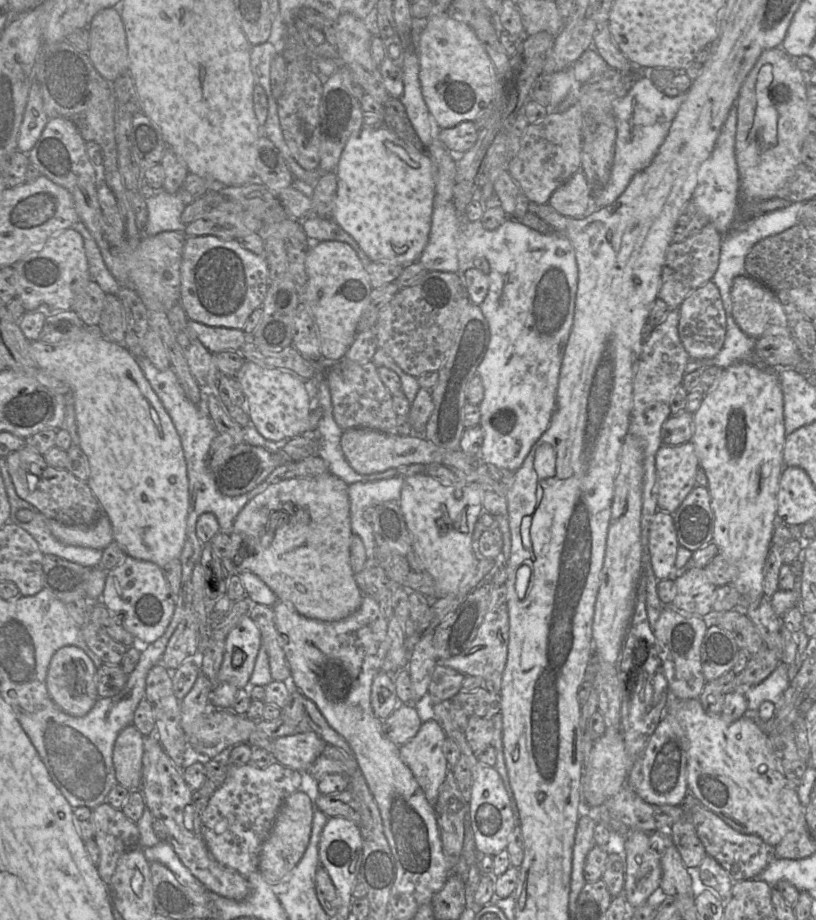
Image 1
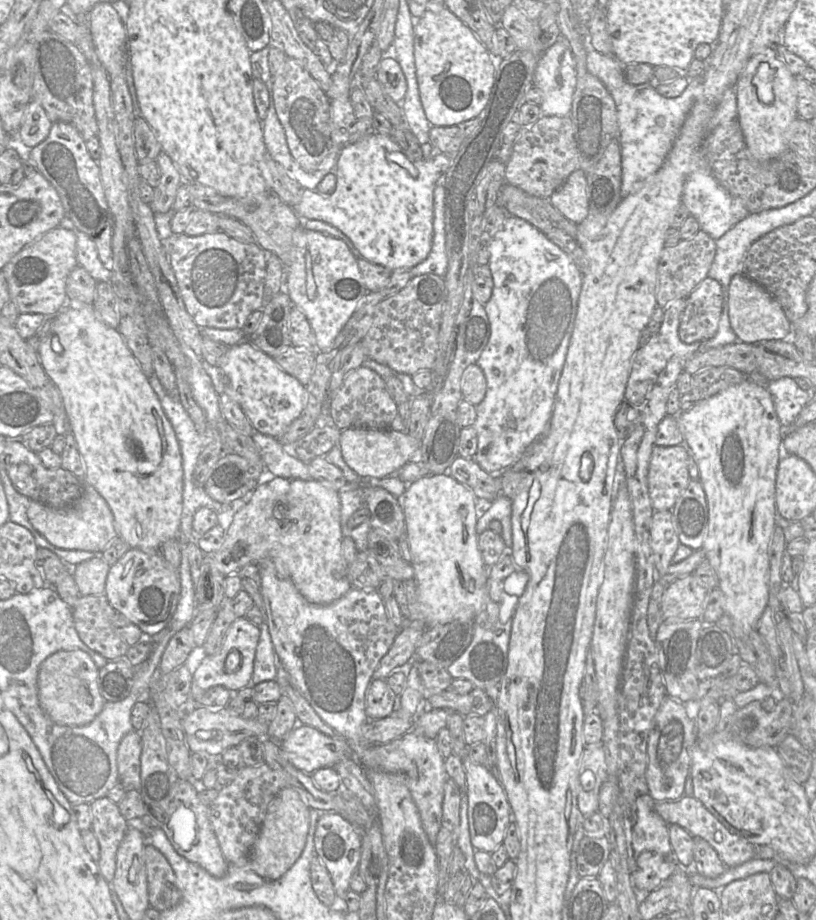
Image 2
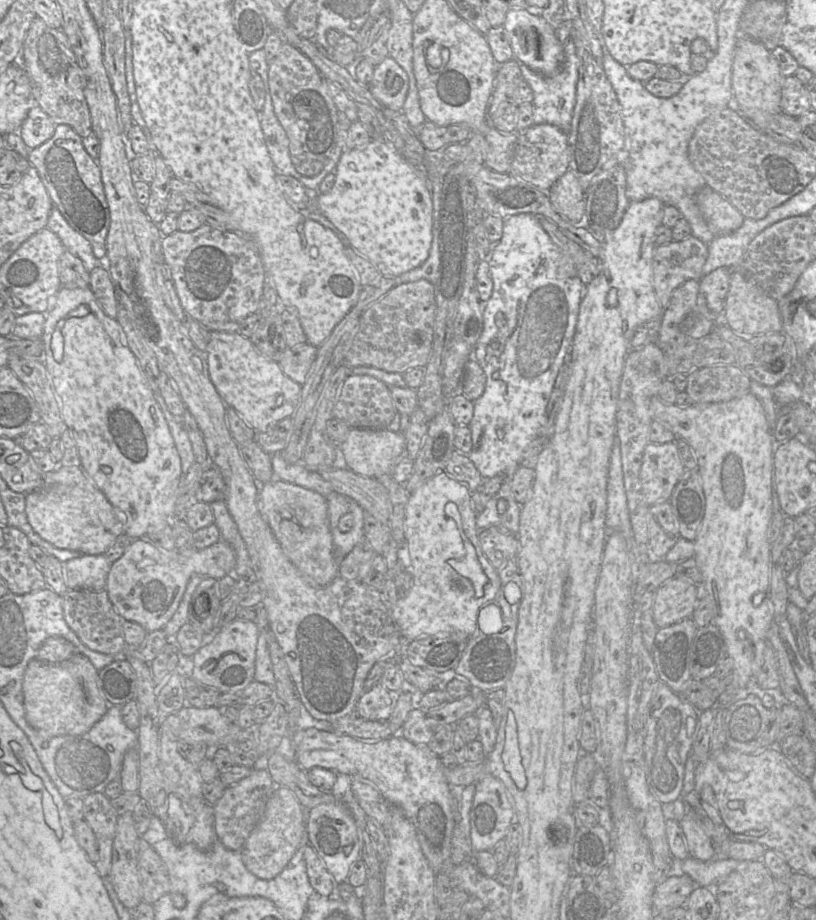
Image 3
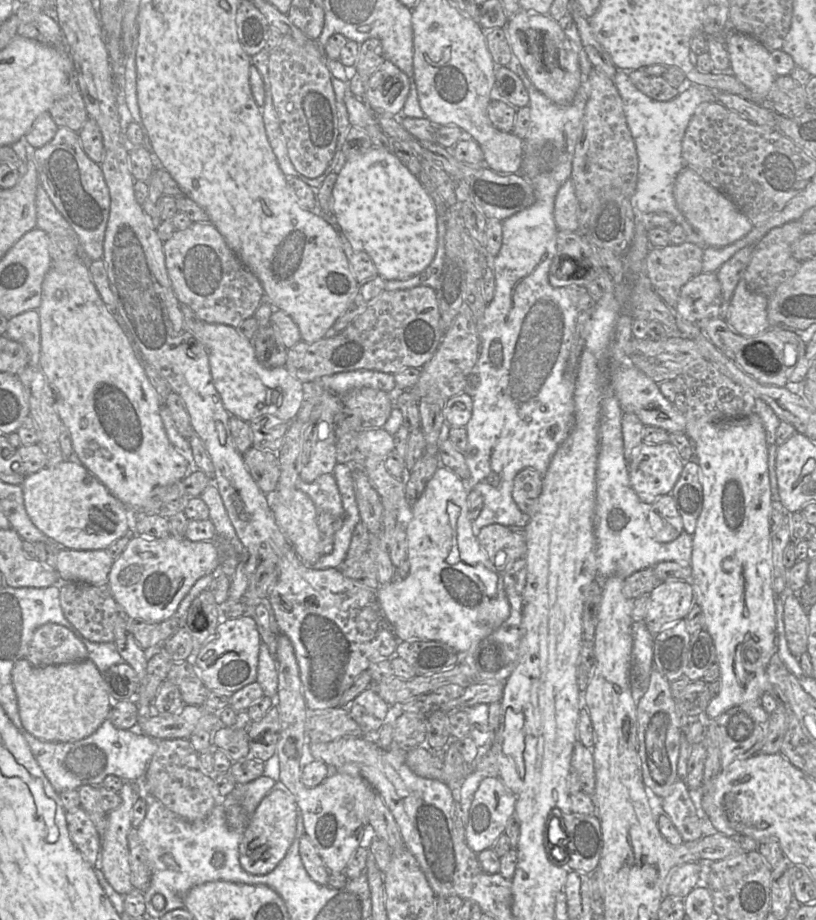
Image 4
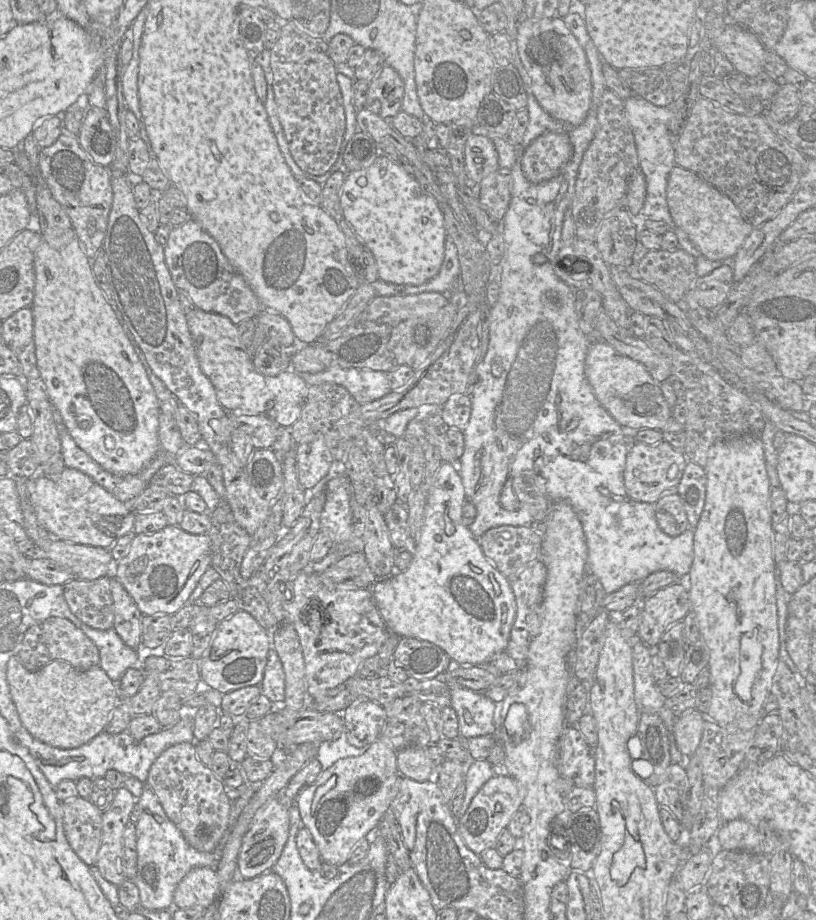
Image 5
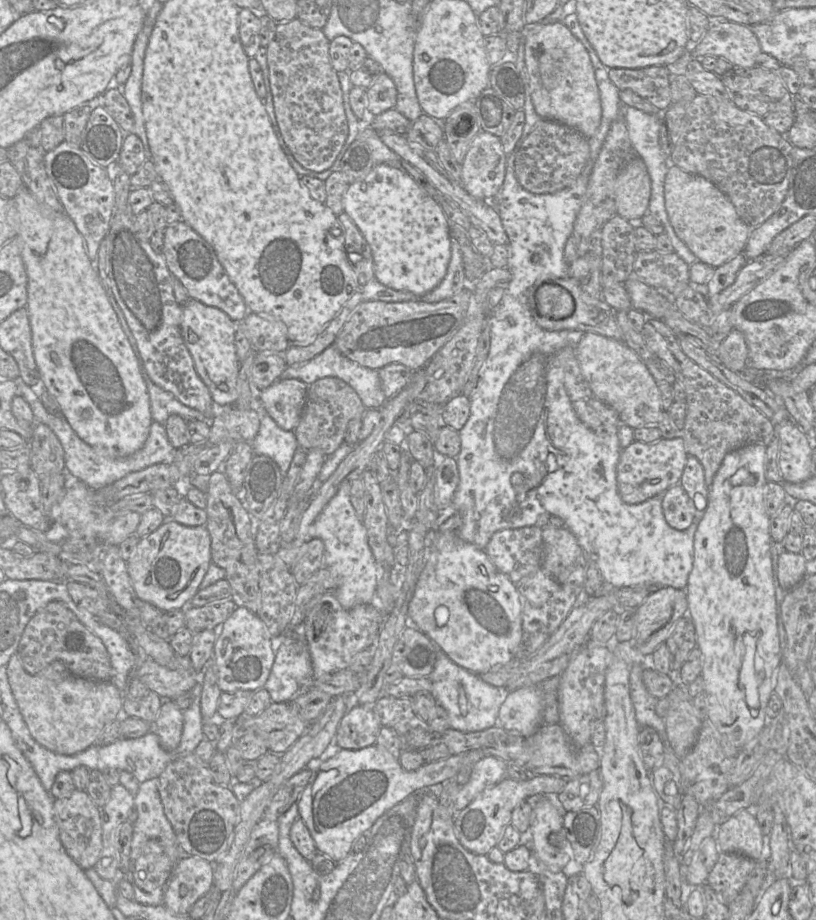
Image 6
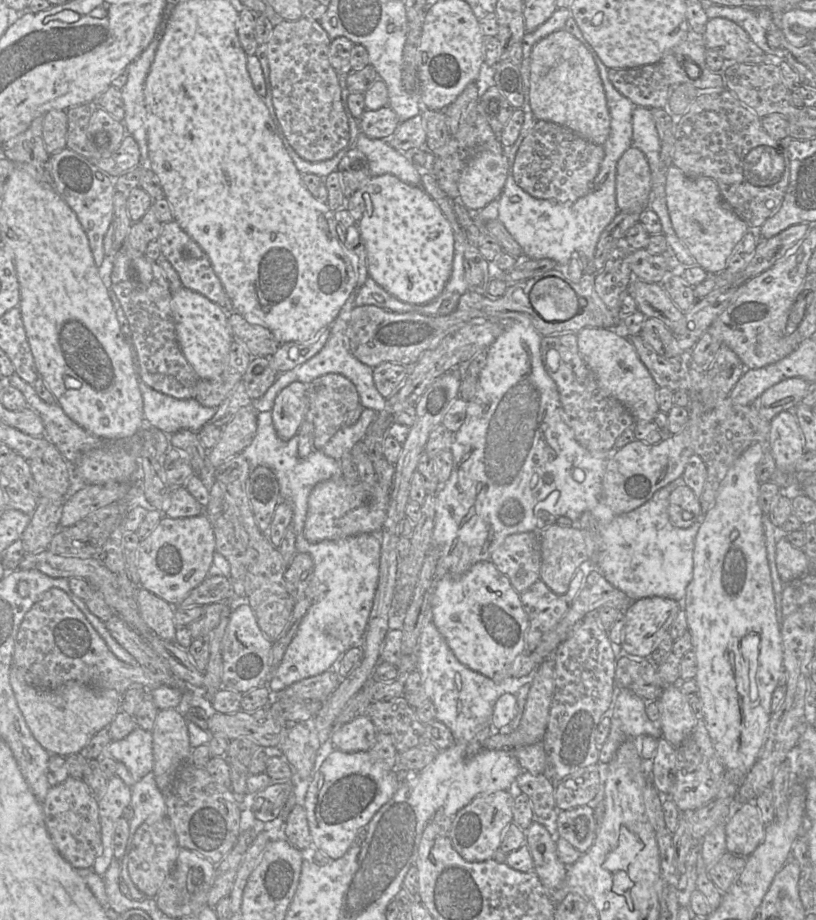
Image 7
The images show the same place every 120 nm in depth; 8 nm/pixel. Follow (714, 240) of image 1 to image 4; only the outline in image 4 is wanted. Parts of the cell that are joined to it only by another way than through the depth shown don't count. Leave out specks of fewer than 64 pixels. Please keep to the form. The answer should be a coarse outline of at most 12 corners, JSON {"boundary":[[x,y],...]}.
{"boundary":[[651,247],[646,273],[675,308],[682,286],[702,273],[703,249]]}

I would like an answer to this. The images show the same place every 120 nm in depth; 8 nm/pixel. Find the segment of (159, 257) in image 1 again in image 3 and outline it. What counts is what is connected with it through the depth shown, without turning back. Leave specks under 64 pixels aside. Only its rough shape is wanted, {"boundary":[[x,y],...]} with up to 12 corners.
{"boundary":[[69,125],[30,150],[53,205],[107,253],[101,170]]}

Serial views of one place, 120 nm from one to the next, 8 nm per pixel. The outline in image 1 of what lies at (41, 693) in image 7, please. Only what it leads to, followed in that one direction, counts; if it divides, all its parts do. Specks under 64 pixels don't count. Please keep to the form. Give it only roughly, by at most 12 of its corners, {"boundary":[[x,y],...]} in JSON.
{"boundary":[[79,647],[52,656],[46,687],[73,717],[99,698],[93,661]]}

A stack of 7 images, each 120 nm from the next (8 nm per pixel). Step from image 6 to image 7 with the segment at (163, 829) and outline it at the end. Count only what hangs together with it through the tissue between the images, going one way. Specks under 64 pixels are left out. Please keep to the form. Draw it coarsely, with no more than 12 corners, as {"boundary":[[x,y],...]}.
{"boundary":[[153,770],[136,782],[130,805],[127,854],[141,824],[167,817],[165,795]]}

